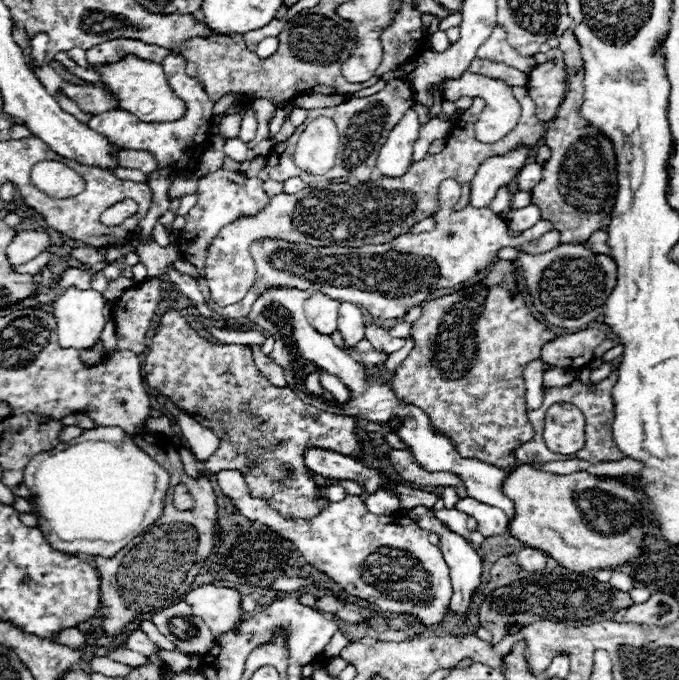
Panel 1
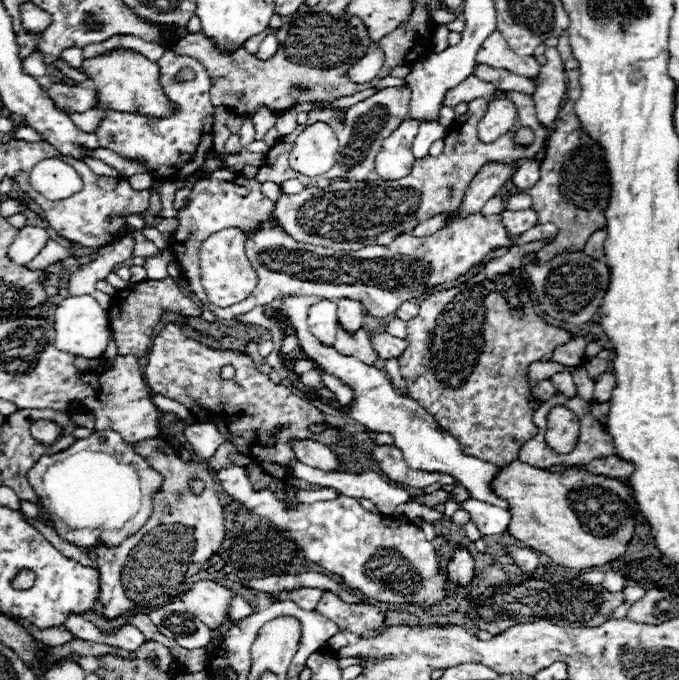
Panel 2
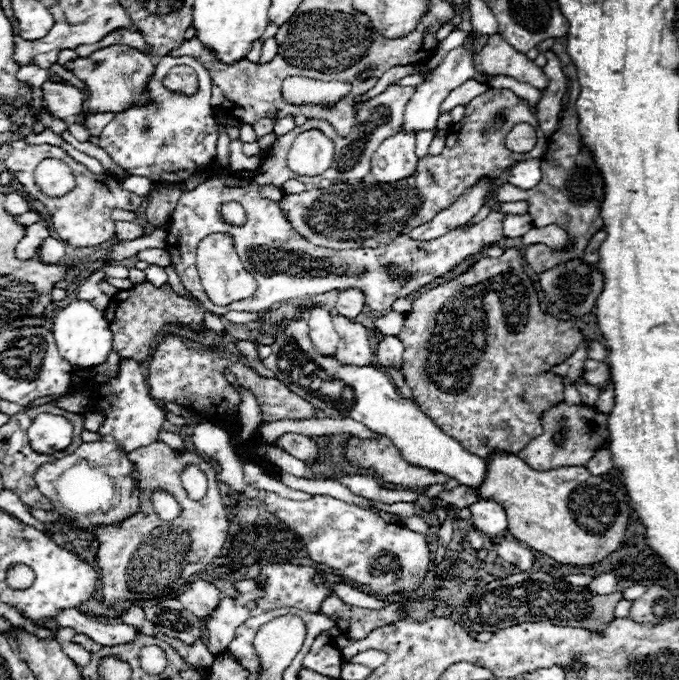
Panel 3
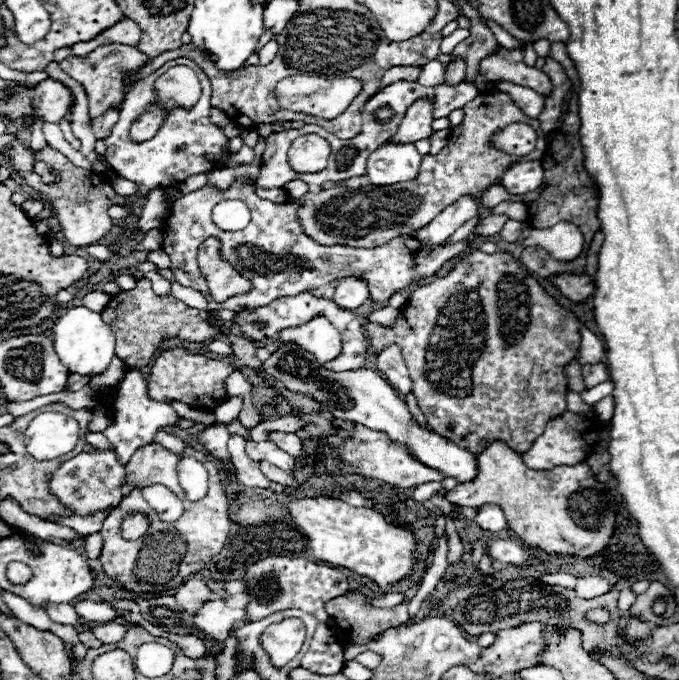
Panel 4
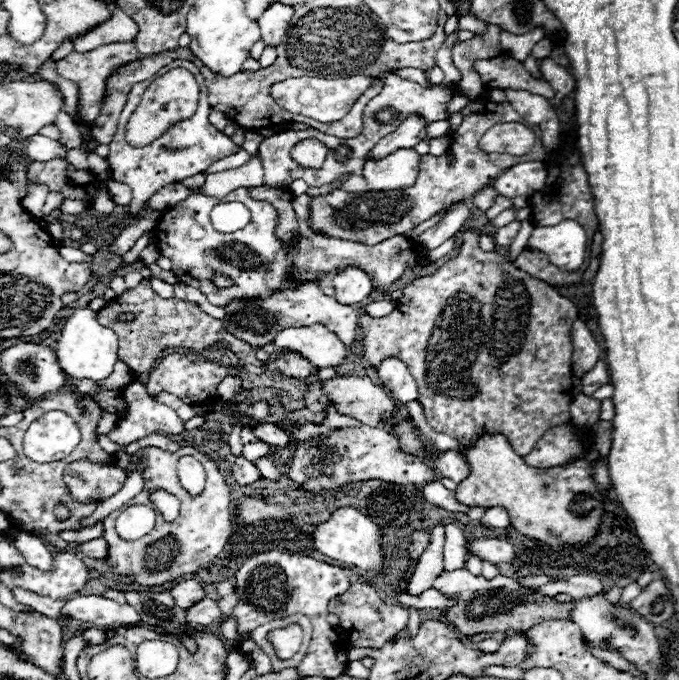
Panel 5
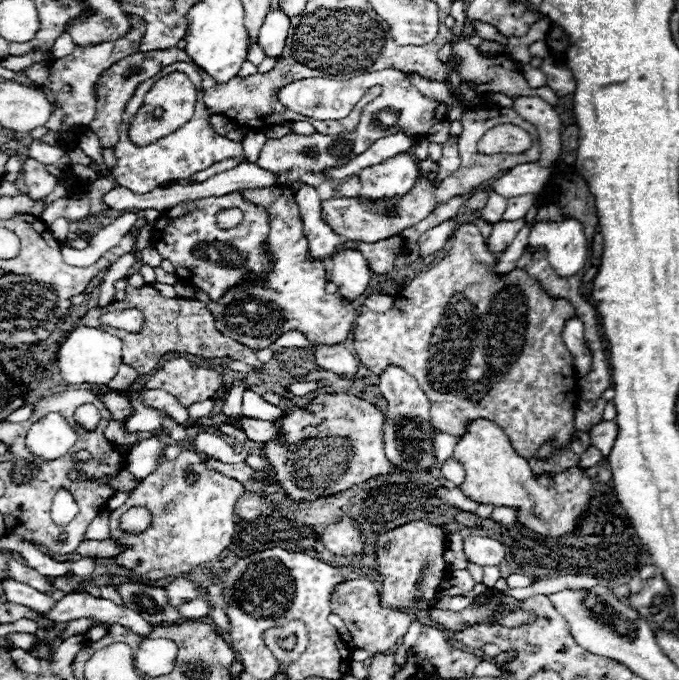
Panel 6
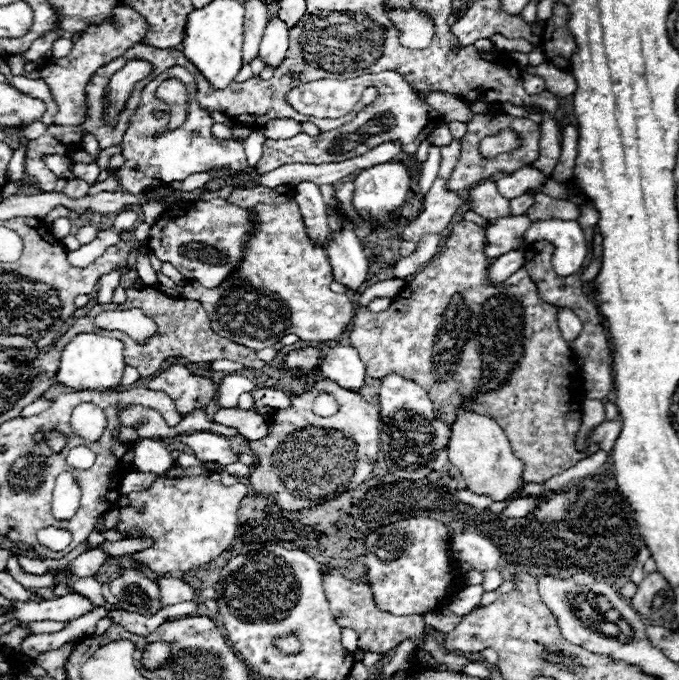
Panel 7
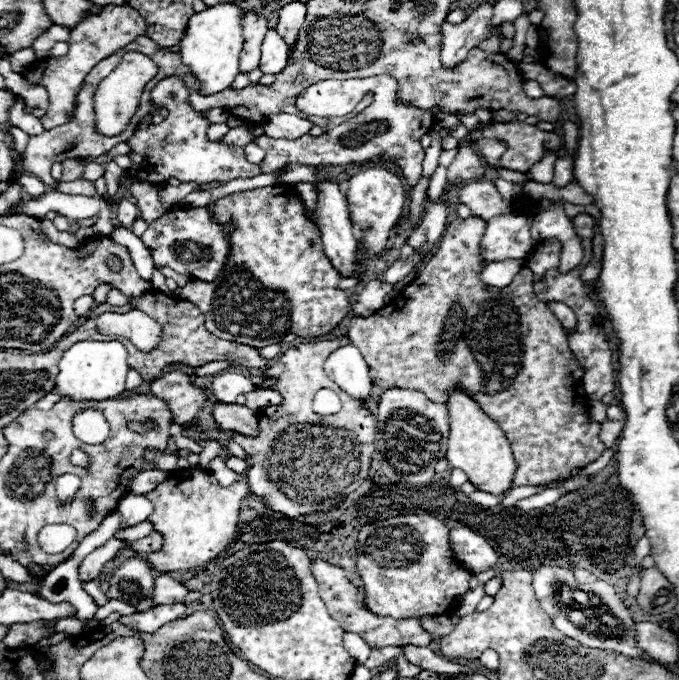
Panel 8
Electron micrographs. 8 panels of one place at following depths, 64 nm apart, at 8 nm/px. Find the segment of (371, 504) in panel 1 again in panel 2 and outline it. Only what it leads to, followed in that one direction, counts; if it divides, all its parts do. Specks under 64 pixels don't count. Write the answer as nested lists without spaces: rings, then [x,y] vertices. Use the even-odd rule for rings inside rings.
[[[302,462],[292,464],[294,472],[318,486],[332,486],[338,488],[344,496],[354,496],[354,498],[368,498],[374,502],[376,510],[390,516],[398,504],[408,502],[410,494],[402,488],[390,486],[384,476],[376,472],[362,472],[362,474],[332,474],[332,472],[322,472],[316,468],[310,468]]]

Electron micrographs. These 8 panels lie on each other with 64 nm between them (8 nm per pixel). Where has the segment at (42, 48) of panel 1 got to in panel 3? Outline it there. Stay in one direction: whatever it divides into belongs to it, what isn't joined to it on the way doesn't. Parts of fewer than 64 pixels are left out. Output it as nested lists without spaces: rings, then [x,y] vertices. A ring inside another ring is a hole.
[[[26,64],[26,66],[22,66],[18,70],[18,78],[26,80],[26,82],[32,82],[34,88],[40,88],[48,80],[48,74],[50,74],[48,70],[44,70],[44,68],[36,66],[36,64]]]

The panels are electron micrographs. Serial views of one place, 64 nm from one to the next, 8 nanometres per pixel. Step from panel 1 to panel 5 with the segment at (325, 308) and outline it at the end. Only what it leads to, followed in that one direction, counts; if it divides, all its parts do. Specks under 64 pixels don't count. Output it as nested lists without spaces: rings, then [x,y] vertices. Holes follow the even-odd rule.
[[[312,324],[312,326],[302,326],[302,328],[286,328],[278,334],[280,334],[280,344],[278,344],[278,338],[274,340],[274,344],[278,348],[298,350],[310,362],[314,360],[314,364],[318,368],[336,366],[336,364],[346,362],[346,346],[324,324]]]

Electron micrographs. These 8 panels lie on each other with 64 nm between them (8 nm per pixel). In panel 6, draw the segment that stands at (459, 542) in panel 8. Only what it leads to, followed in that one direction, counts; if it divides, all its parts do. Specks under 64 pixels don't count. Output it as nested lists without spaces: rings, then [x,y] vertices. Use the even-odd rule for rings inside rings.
[[[468,536],[464,538],[464,554],[468,562],[476,562],[480,566],[498,566],[506,558],[506,544],[486,536]]]

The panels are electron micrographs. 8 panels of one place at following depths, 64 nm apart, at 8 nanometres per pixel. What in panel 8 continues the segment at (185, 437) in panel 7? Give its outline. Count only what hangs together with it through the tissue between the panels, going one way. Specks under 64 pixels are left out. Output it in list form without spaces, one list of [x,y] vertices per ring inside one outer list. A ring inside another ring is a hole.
[[[208,438],[206,440],[198,440],[196,441],[198,446],[202,448],[202,452],[198,454],[200,456],[200,468],[208,468],[210,466],[210,462],[216,458],[216,456],[228,456],[228,450],[226,450],[226,446],[220,442],[220,440],[216,440],[216,438]]]

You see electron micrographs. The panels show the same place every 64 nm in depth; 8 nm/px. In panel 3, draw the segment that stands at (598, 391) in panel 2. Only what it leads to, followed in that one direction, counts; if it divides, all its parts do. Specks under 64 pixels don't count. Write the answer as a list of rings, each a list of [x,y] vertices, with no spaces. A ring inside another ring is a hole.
[[[608,380],[606,386],[604,386],[604,390],[600,392],[600,396],[598,396],[594,408],[602,410],[602,412],[610,412],[612,404],[614,404],[614,400],[612,400],[612,388],[614,388],[614,384],[612,384],[612,380]]]

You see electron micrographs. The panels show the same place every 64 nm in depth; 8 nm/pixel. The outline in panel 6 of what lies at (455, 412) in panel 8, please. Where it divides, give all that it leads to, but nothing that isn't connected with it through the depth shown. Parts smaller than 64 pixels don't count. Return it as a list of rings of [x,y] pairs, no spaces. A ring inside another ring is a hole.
[[[474,420],[468,426],[468,434],[458,438],[454,454],[466,468],[466,480],[460,484],[464,496],[478,504],[510,506],[518,510],[516,522],[534,534],[560,538],[572,534],[576,524],[584,518],[590,504],[592,480],[580,470],[580,466],[568,468],[558,474],[534,474],[528,462],[518,456],[508,436],[490,420]]]

